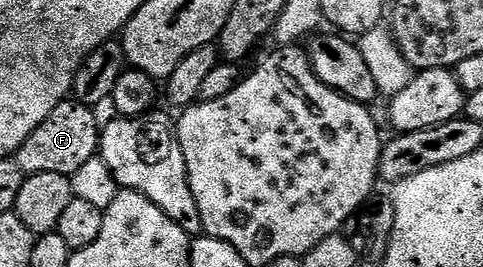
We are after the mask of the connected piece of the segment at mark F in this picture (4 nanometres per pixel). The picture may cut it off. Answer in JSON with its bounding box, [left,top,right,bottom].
[16,98,100,176]

